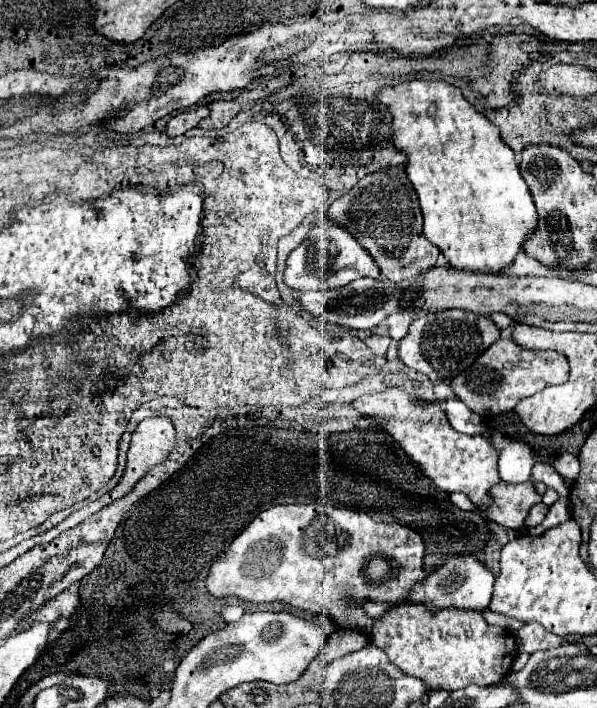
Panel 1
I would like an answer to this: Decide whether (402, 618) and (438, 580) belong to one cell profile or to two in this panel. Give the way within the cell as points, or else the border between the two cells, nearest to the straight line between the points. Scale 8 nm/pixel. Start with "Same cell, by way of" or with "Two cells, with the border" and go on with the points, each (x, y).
Two cells, with the border (374, 623), (383, 619), (395, 607), (403, 605), (426, 607), (432, 614), (444, 611), (445, 609), (472, 611), (477, 613), (477, 615), (482, 614)

